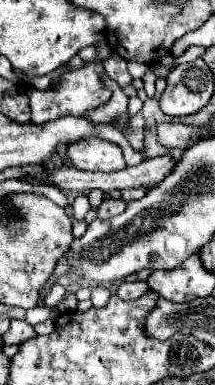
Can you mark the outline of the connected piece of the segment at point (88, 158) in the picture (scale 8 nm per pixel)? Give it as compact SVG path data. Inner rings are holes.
M90 138L68 146L68 158L78 170L100 170L114 172L126 166L122 148L102 138Z

